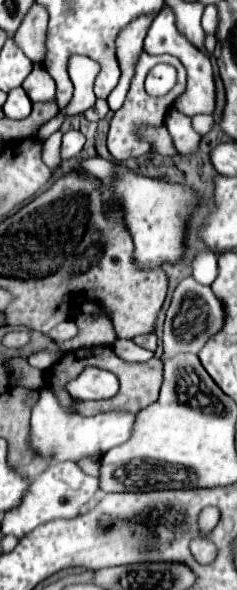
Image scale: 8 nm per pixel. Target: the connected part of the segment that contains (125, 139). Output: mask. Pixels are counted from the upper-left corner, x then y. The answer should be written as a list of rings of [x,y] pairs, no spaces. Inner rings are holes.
[[[142,50],[142,54],[140,54],[135,66],[135,74],[132,76],[132,82],[130,82],[130,90],[128,90],[126,102],[122,104],[120,110],[114,112],[114,116],[112,116],[112,120],[110,120],[110,130],[108,130],[108,150],[110,150],[110,154],[112,154],[118,162],[124,162],[124,160],[128,160],[128,158],[138,158],[138,156],[146,154],[146,152],[148,152],[148,146],[146,146],[144,142],[140,142],[140,138],[135,134],[136,131],[143,126],[149,125],[155,128],[161,126],[162,120],[164,120],[164,116],[166,116],[166,112],[168,112],[170,104],[172,104],[172,98],[176,98],[184,88],[186,88],[186,72],[184,72],[184,66],[180,64],[178,58],[174,58],[174,56],[170,56],[170,54],[152,56],[152,54],[148,54],[148,52]],[[160,62],[166,62],[166,64],[174,66],[176,72],[178,72],[178,80],[176,80],[174,88],[172,88],[168,94],[164,94],[164,96],[149,96],[144,88],[145,78],[148,70],[150,70],[152,66],[160,64]]]

